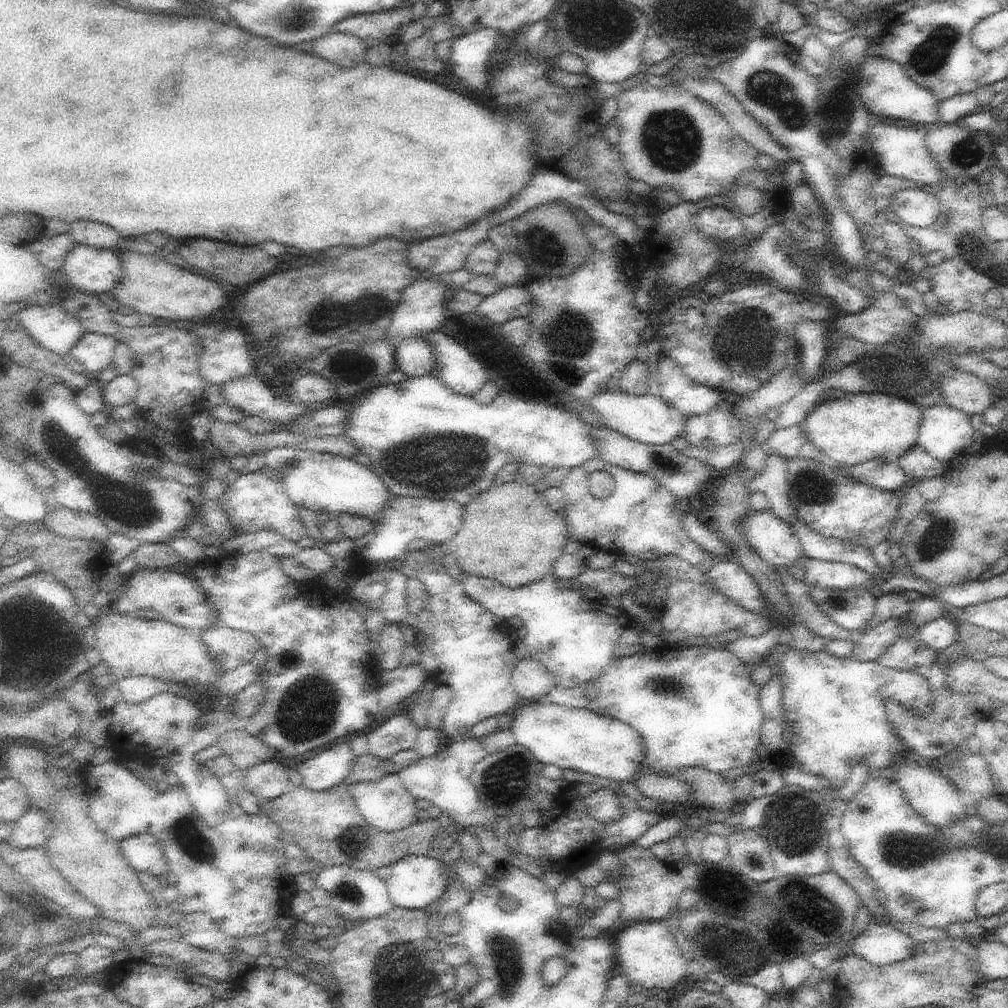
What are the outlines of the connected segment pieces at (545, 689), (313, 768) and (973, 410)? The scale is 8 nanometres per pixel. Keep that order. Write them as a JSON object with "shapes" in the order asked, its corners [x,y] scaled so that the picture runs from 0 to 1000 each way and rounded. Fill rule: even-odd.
{"shapes":[[[[528,652],[515,655],[507,671],[508,679],[518,692],[518,697],[534,695],[554,681],[552,672]]],[[[339,734],[320,742],[315,749],[296,758],[300,769],[300,780],[322,785],[335,780],[349,766],[354,750],[348,741],[348,734]]],[[[950,364],[938,366],[932,382],[938,401],[955,407],[960,413],[975,412],[989,395],[977,377]]]]}

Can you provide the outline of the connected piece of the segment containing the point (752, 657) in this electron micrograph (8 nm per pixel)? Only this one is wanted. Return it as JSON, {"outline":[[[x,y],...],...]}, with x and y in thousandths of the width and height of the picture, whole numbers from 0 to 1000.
{"outline":[[[772,619],[753,632],[735,631],[733,634],[722,638],[720,645],[737,655],[740,660],[750,659],[759,652],[762,654],[767,648],[768,642],[773,639],[772,632],[777,624],[778,621]]]}

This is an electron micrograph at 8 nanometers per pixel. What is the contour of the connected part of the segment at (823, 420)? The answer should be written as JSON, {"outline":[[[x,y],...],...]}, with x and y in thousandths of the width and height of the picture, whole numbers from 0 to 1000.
{"outline":[[[859,388],[839,390],[833,395],[819,396],[805,407],[798,428],[812,444],[833,462],[848,463],[871,455],[890,459],[911,438],[916,407],[903,396]]]}

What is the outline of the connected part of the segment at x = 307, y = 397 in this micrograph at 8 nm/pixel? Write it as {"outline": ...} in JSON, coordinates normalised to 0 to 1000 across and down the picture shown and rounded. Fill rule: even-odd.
{"outline":[[[307,370],[289,379],[284,393],[305,403],[317,403],[325,400],[333,389],[330,379],[319,372]]]}

